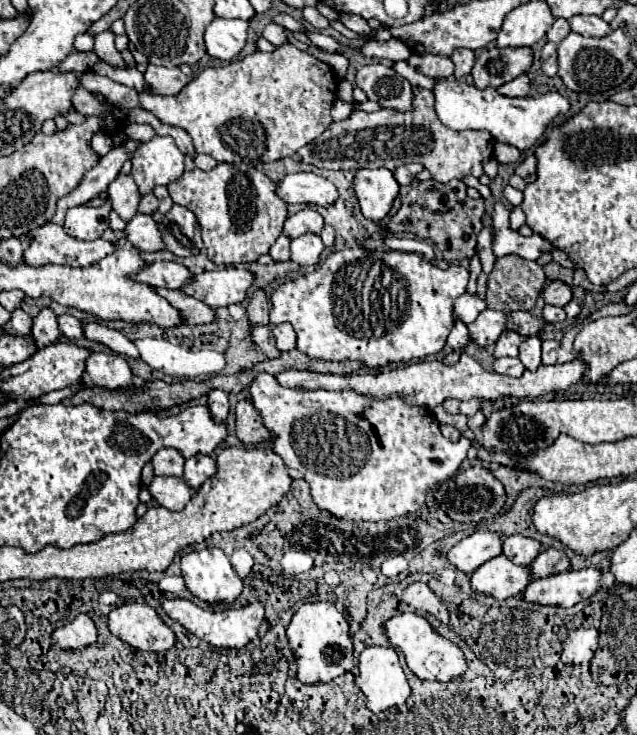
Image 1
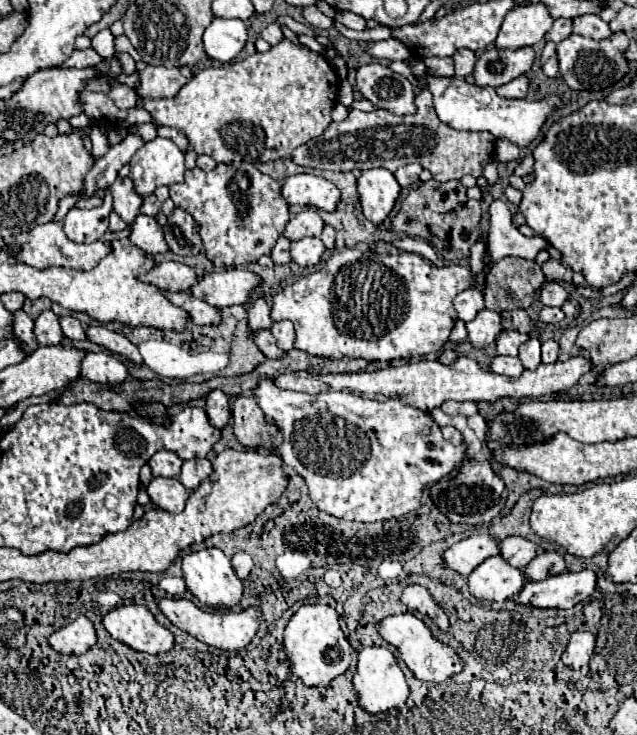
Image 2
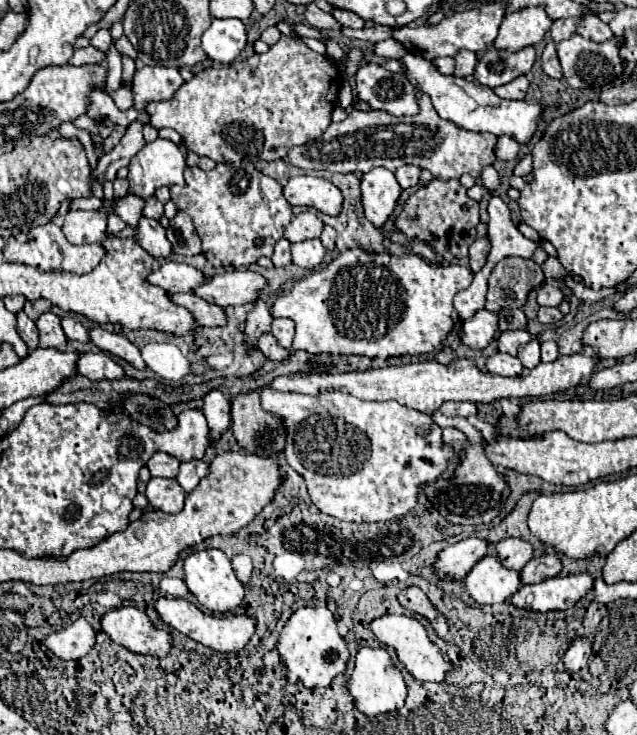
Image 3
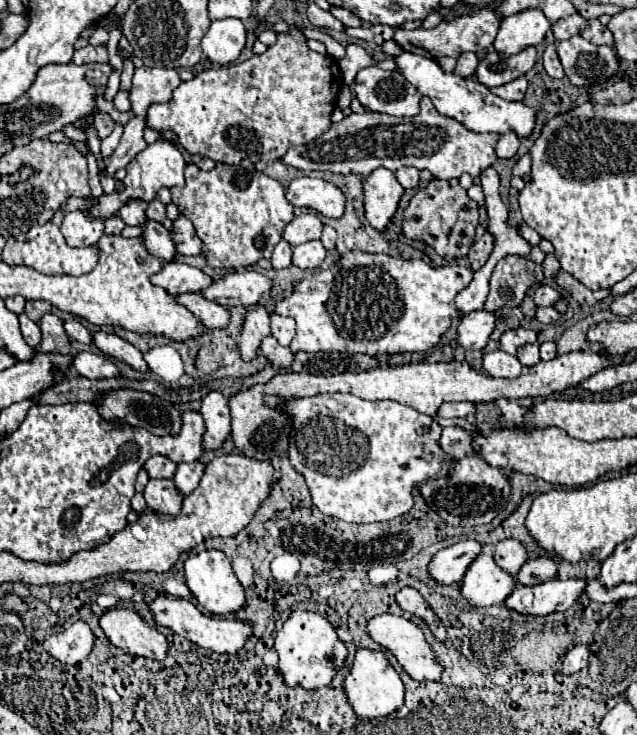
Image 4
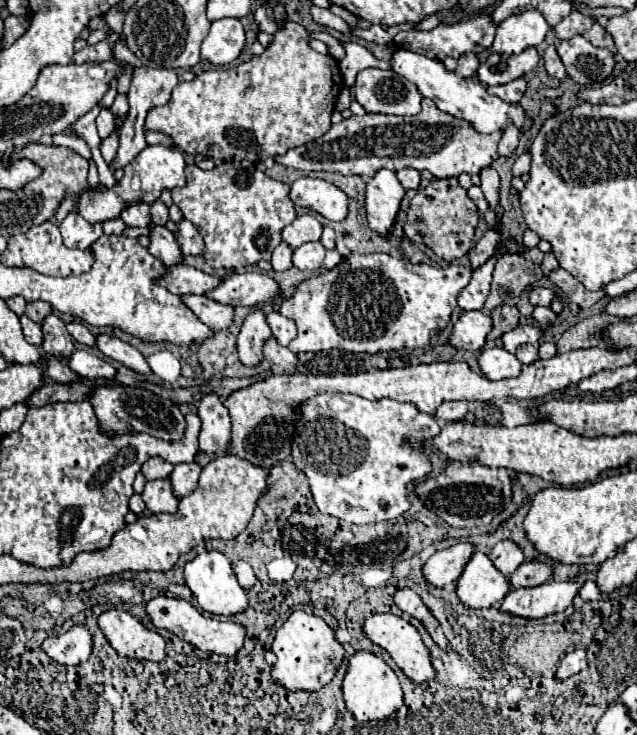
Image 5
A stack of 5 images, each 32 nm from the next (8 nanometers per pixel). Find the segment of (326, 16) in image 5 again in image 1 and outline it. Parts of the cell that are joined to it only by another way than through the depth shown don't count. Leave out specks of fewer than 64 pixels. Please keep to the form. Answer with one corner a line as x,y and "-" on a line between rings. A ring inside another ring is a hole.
304,8
304,10
302,10
302,16
304,16
304,20
306,20
310,26
314,26
314,28
320,28
320,30
328,28
328,20
326,20
316,8

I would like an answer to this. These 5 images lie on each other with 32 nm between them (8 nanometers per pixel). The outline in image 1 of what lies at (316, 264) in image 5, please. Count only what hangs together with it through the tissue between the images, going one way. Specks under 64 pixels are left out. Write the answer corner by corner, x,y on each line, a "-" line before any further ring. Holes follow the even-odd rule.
306,232
304,236
294,238
290,244
292,260
300,266
314,266
320,258
322,250
324,250
324,244
322,244
320,236
312,234
312,232

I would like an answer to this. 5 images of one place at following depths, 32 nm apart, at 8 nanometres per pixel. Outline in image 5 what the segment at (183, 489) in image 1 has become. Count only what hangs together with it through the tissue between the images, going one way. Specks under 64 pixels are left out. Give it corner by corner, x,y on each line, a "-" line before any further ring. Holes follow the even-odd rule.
150,480
146,482
146,488
142,492
142,500
146,502
146,508
152,514
158,512
176,512
180,498
172,492
172,484
170,480

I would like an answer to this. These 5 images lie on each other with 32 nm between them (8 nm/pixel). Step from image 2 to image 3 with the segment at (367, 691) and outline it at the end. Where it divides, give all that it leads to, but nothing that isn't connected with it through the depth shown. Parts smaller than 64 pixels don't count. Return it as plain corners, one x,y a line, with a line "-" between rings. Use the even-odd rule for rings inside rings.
360,648
356,654
356,668
348,680
348,686
356,708
366,716
378,716
398,710
404,706
404,700
408,696
402,672
394,666
386,648

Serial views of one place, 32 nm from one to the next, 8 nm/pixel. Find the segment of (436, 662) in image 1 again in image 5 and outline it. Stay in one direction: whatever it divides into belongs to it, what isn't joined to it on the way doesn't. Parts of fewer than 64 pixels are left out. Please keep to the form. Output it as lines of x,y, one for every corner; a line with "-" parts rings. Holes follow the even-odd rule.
374,614
364,622
364,634
378,646
382,646
392,658
394,662
404,670
404,674
414,680
414,682
424,682
424,680
432,680
436,678
436,668
432,664
430,658
430,650
426,648
426,644
422,642
420,632
404,618
394,616
394,614

